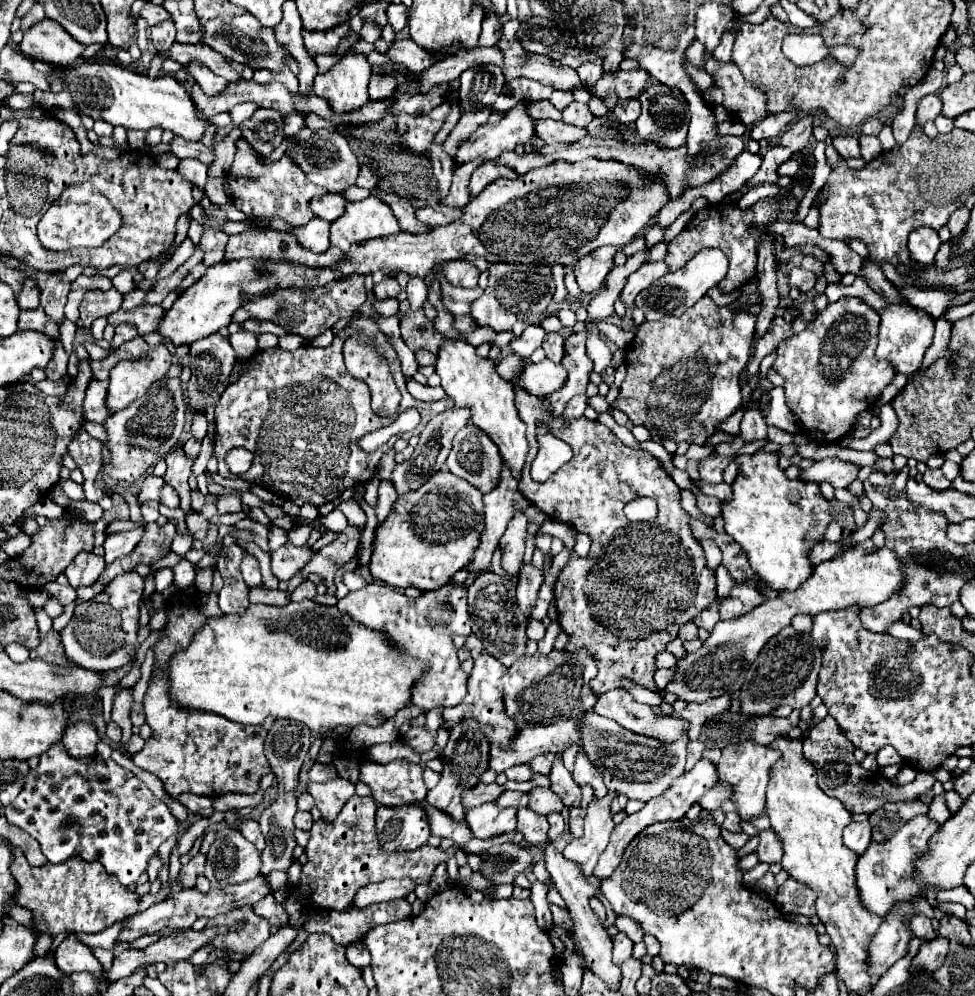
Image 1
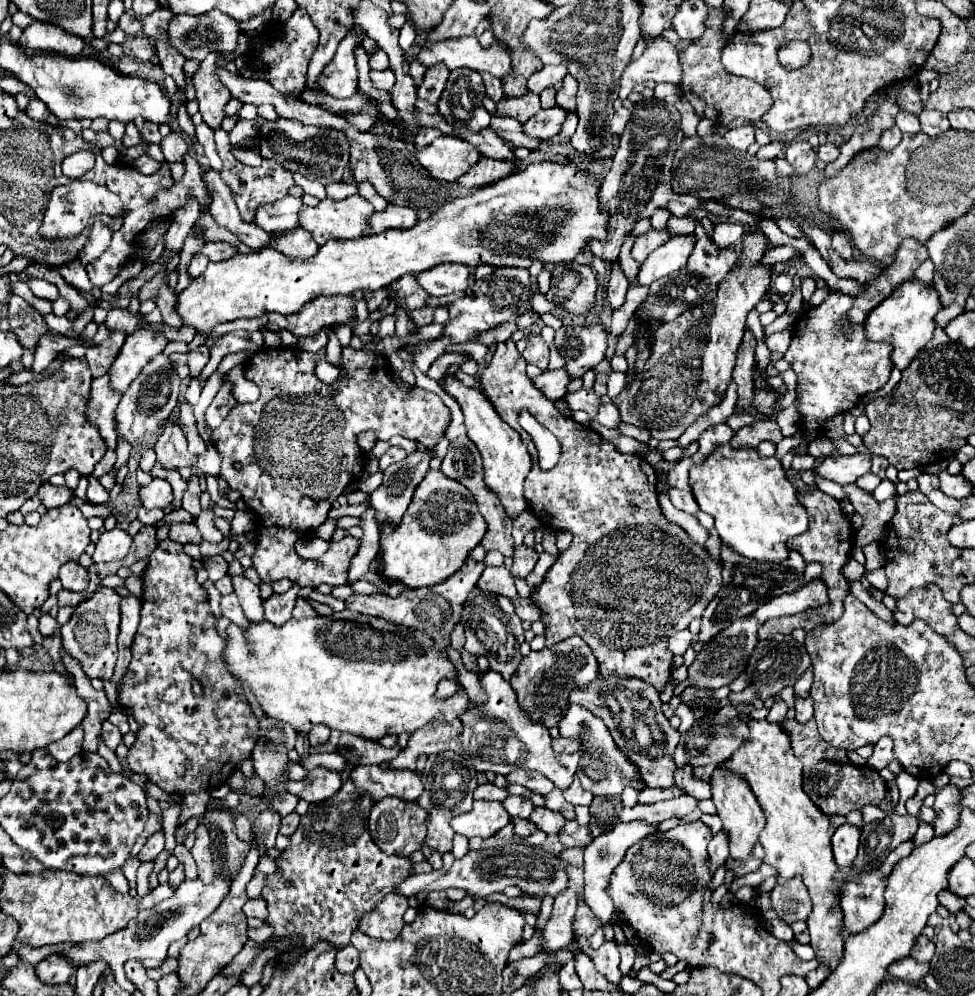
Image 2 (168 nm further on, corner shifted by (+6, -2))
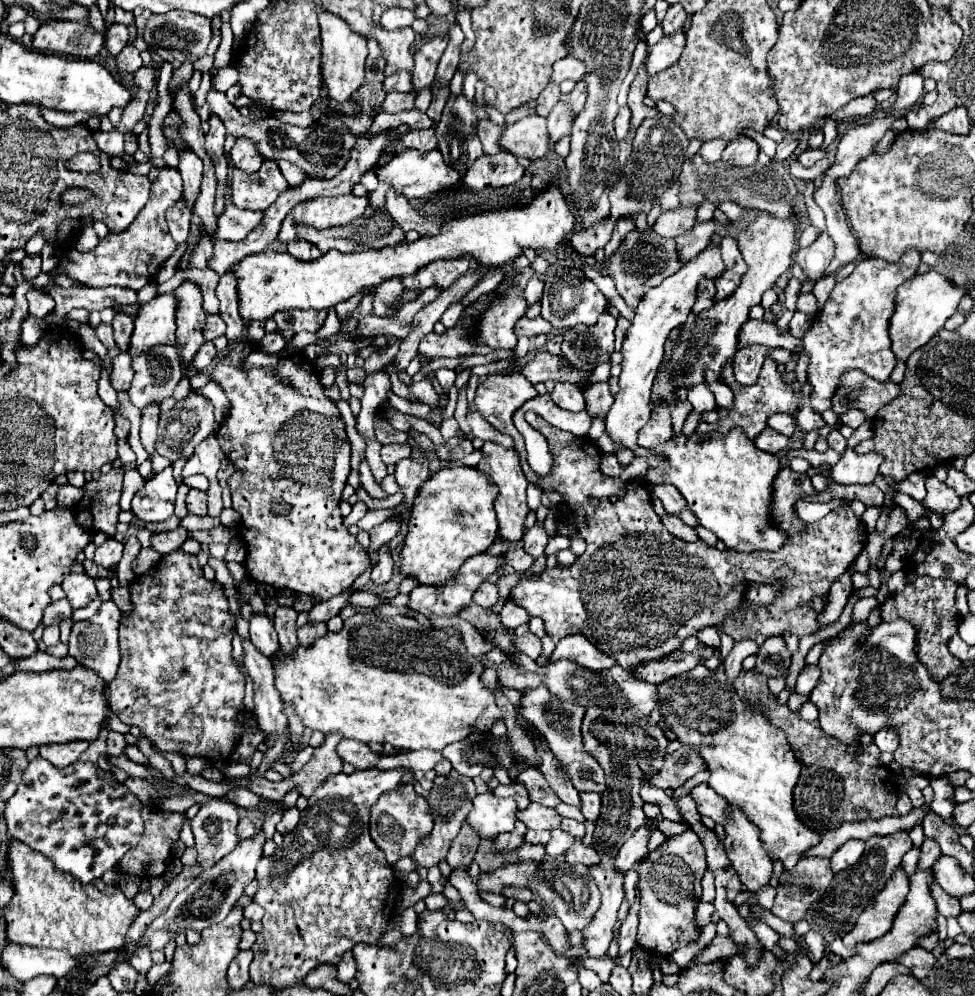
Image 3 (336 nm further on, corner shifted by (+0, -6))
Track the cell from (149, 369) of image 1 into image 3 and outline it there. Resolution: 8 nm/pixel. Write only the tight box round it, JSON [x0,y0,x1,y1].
[128,292,176,356]

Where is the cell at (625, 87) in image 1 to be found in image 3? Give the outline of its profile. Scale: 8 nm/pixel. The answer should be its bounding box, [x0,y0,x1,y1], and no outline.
[646,28,686,76]

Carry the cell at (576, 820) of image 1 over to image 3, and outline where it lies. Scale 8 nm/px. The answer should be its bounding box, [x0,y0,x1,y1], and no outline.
[564,840,602,866]

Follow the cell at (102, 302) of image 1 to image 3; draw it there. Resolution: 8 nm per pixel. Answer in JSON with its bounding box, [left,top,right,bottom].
[176,148,202,206]

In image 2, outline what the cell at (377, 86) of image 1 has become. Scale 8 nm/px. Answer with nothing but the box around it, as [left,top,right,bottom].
[370,70,394,90]

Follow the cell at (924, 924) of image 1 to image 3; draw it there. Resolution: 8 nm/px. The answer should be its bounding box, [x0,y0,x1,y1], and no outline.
[900,948,936,980]

